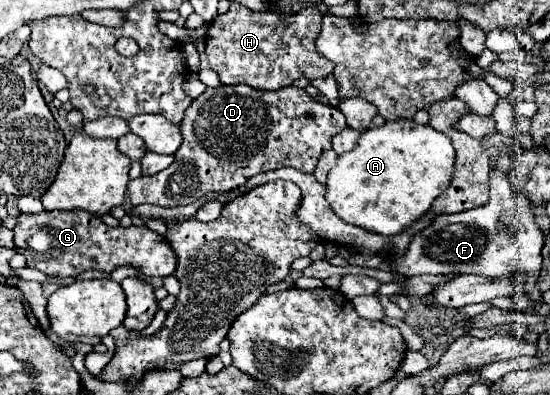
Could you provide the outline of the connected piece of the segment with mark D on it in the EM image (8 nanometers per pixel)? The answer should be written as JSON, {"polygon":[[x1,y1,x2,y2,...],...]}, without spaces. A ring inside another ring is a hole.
{"polygon":[[243,84,207,88,185,110,185,118,181,122,183,144,181,150,177,150,175,154,175,162,155,176,141,176,137,180,131,180,127,188,129,200,133,206,155,204,161,208,175,208,199,200,205,192,235,190,243,186,251,176,283,166,293,166,301,172,313,172,319,156,331,148,331,138,339,134,345,126,345,116,337,108,313,102,313,98,305,90,295,86,279,88,273,92,255,90]]}

